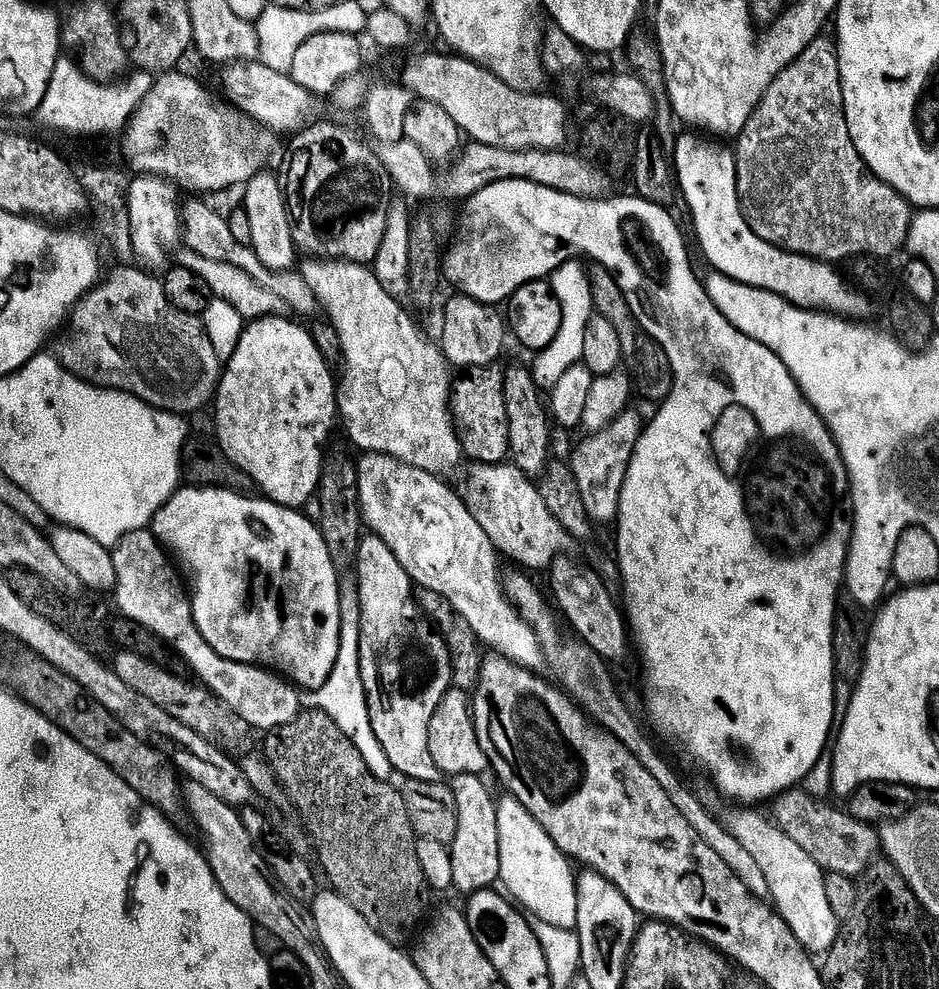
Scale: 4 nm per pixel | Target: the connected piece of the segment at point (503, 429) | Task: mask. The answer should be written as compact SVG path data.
M499 363L459 369L452 376L450 407L452 422L460 436L460 451L469 461L477 464L503 464L509 459L510 422L506 418L504 368Z

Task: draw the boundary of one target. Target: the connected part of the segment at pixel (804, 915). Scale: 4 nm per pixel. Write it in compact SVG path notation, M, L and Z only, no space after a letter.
M732 806L722 815L722 823L726 831L742 844L758 862L759 869L769 883L769 894L780 917L792 928L792 933L798 942L809 953L827 953L832 943L836 941L842 927L841 921L836 921L836 912L832 909L832 900L828 897L828 884L825 871L814 862L806 851L802 850L793 839L788 838L782 829L766 815L755 812L752 806Z

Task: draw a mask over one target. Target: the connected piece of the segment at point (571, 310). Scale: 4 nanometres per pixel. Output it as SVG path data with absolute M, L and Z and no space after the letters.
M564 262L552 273L550 283L561 304L561 328L552 342L539 353L536 361L530 364L532 376L541 386L551 386L558 382L571 364L583 361L582 342L586 342L586 326L594 315L592 308L592 284L584 273L584 268L576 262Z

